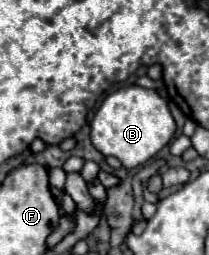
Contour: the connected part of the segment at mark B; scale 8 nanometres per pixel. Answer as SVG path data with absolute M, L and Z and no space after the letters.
M138 85L122 87L112 91L98 107L90 123L92 145L102 155L114 155L126 169L136 169L150 161L162 147L170 143L176 131L174 117L170 115L168 99L160 97L154 89L144 89Z

